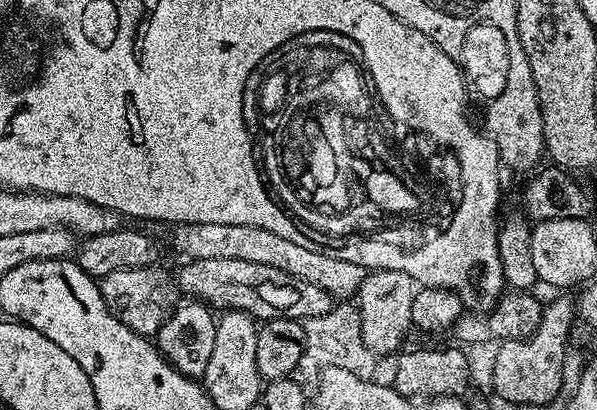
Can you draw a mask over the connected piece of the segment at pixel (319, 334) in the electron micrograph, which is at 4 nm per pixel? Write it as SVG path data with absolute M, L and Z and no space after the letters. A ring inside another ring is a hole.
M351 303L344 305L347 306L343 308L340 306L327 315L313 316L302 322L306 335L306 345L304 354L293 374L297 381L301 383L314 382L320 376L321 369L329 364L341 366L365 380L370 380L376 376L375 363L377 363L377 357L363 343L360 310Z

